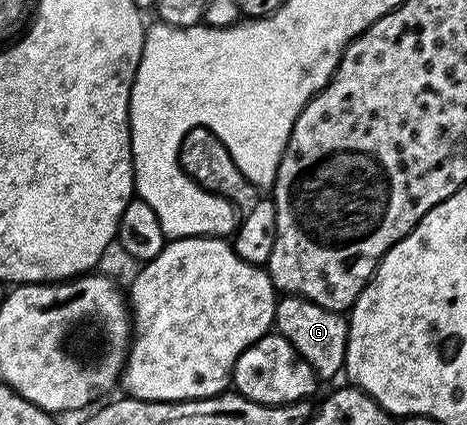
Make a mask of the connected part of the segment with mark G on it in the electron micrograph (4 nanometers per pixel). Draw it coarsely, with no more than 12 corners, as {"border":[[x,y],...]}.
{"border":[[301,296],[276,301],[275,331],[315,370],[341,375],[348,318]]}

